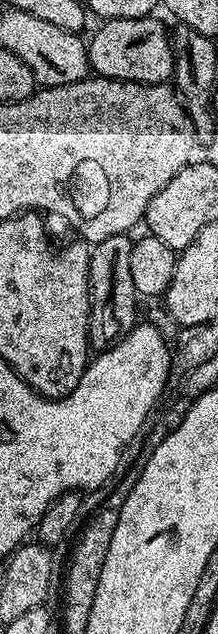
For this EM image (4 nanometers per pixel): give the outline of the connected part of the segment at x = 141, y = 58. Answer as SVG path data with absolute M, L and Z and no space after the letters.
M158 16L138 17L137 19L113 19L112 21L103 21L100 29L96 31L87 41L87 58L91 64L91 73L100 77L108 77L114 81L132 81L133 83L141 83L142 85L162 85L172 80L175 72L175 52L171 49L171 33L161 22Z

